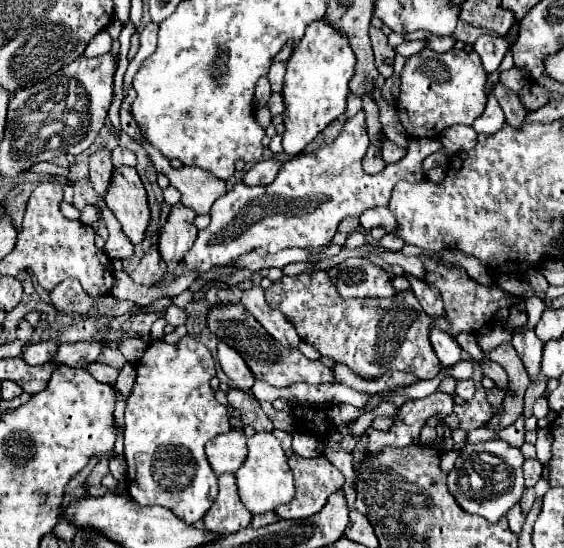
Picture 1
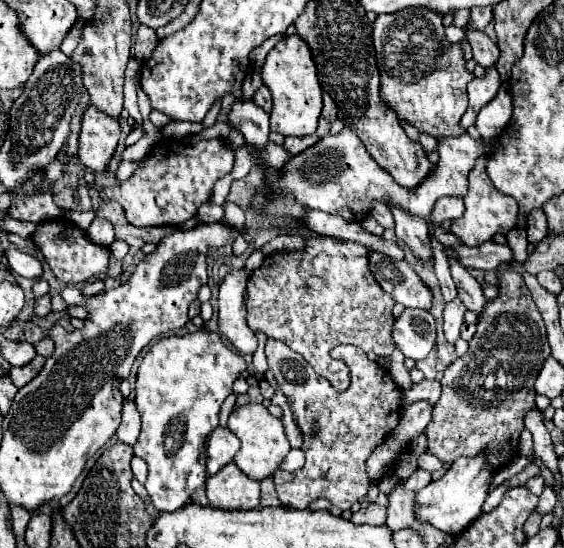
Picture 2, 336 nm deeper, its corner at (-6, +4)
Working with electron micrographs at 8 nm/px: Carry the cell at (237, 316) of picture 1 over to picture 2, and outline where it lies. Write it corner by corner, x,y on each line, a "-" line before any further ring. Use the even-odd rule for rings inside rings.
268,339
266,357
278,387
288,399
294,421
304,433
302,451
306,455
302,469
292,473
284,473
282,469
274,471
278,499
286,507
306,509
312,501
324,497
342,511
350,509
352,503
368,495
370,477
366,473
366,461
372,451
384,443
390,431
396,429
402,411
402,391
396,387
386,369
378,367
362,349
354,345
342,345
332,351
332,357
344,357
350,367
352,383
348,391
342,393
336,391
324,377
320,377
302,355
294,353
282,341
-
314,419
318,419
320,431
312,437

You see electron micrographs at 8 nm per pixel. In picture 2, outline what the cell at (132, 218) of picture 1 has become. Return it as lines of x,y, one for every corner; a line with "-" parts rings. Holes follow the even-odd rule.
88,105
82,115
82,129
78,137
78,159
92,171
106,169
120,139
120,125
114,117

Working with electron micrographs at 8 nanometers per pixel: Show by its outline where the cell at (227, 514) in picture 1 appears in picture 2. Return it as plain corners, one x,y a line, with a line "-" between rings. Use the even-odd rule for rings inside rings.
228,463
206,479
206,495
216,509
256,509
260,505
260,483

